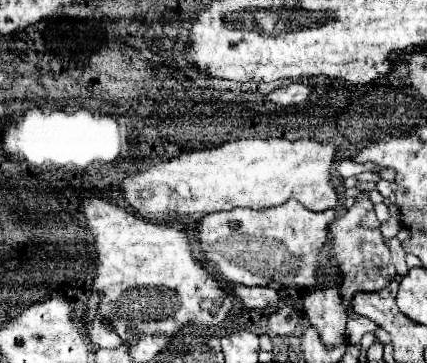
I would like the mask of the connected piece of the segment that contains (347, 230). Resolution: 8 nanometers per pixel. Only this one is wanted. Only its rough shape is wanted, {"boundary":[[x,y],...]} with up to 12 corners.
{"boundary":[[373,201],[331,223],[345,305],[395,279]]}

